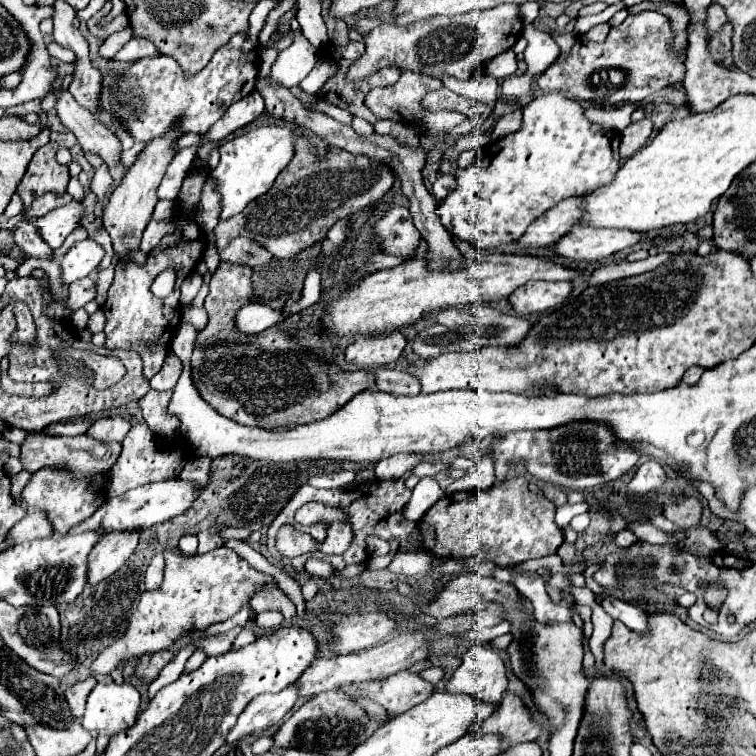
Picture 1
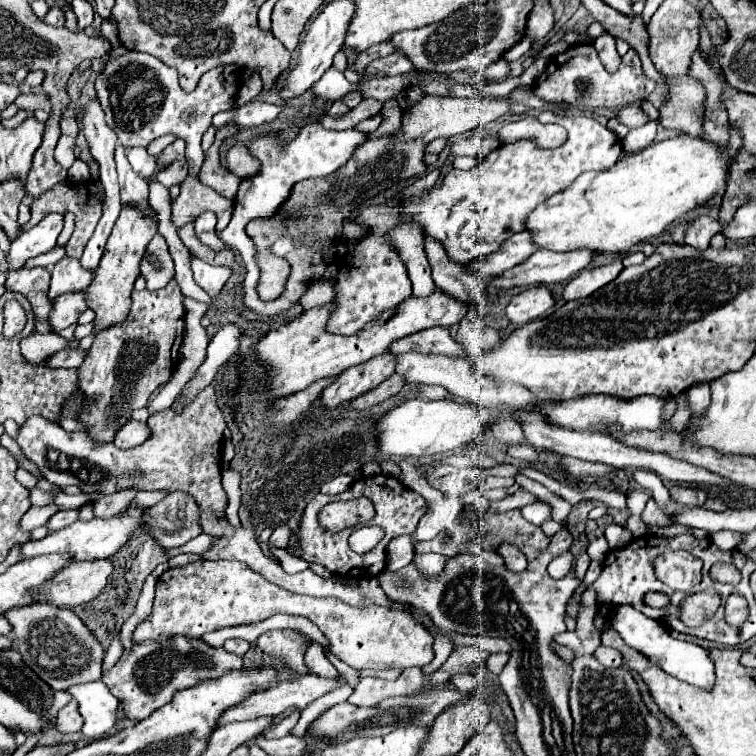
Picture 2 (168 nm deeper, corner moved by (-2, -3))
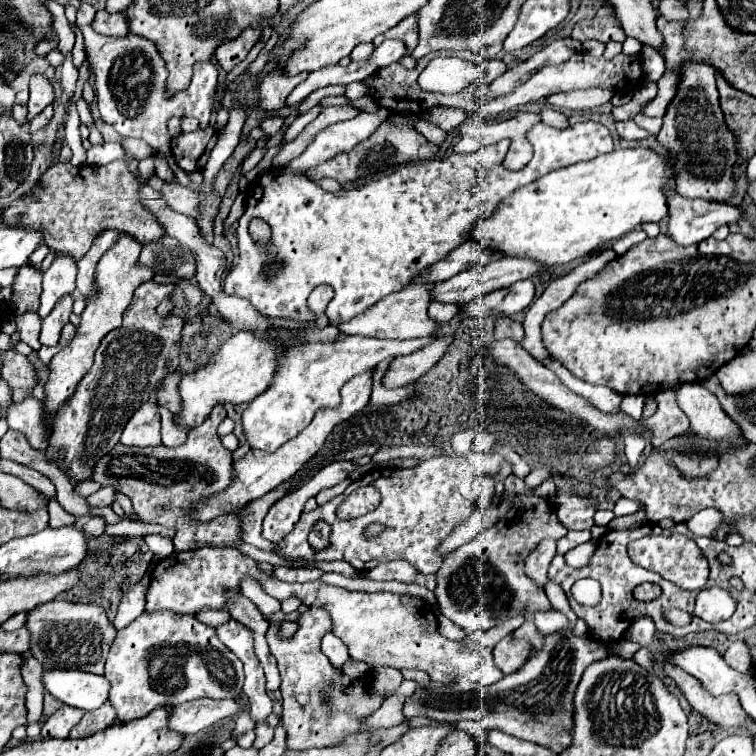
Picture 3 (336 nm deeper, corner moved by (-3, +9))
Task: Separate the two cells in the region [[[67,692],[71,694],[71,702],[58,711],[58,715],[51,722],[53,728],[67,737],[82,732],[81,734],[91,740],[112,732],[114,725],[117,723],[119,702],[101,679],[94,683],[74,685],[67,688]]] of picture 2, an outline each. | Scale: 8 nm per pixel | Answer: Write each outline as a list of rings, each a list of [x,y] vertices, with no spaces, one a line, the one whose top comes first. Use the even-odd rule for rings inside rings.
[[[101,679],[94,683],[74,685],[67,688],[67,692],[75,701],[79,716],[82,716],[81,734],[95,740],[112,732],[117,723],[119,702]]]
[[[73,699],[67,706],[58,711],[58,715],[51,722],[51,726],[67,737],[81,732],[83,719],[82,716],[79,716],[78,707]]]

